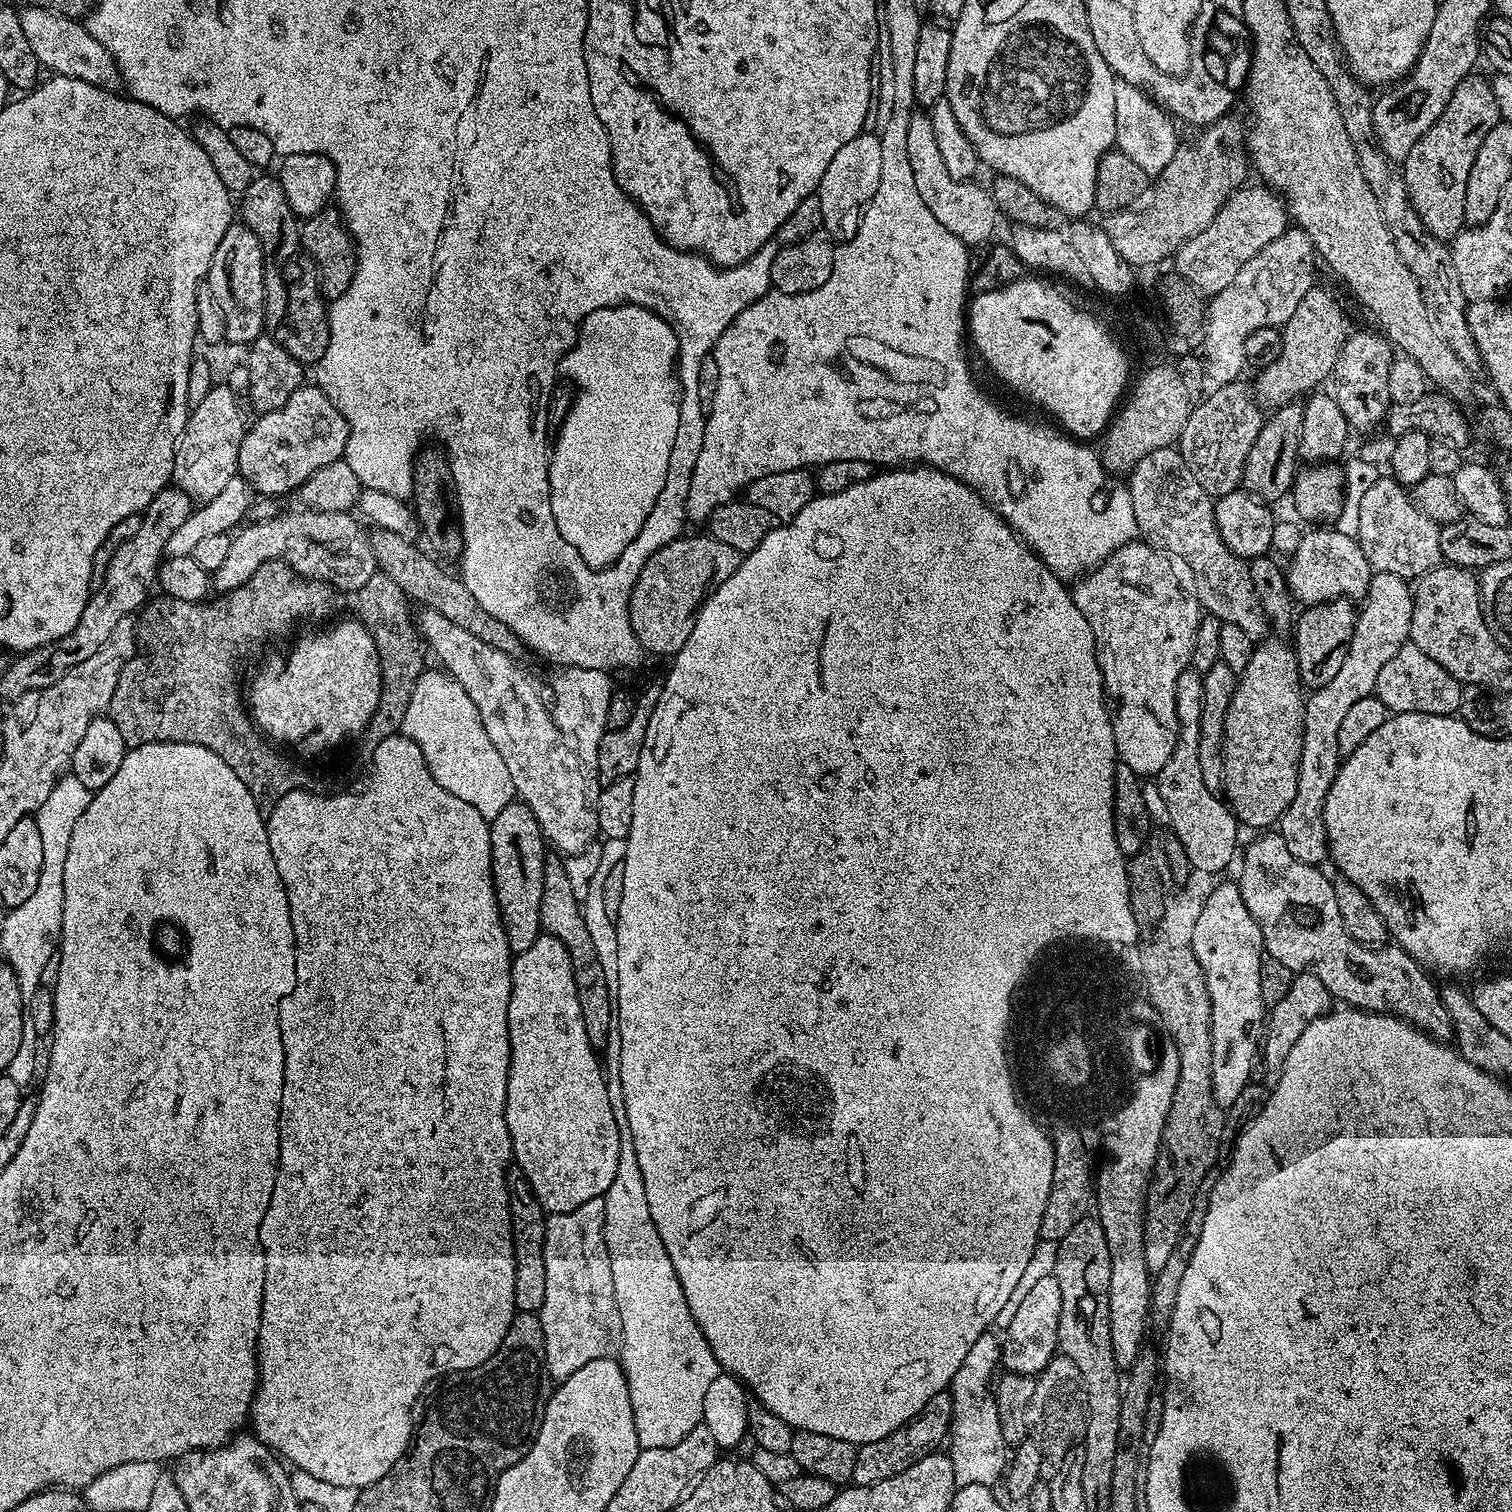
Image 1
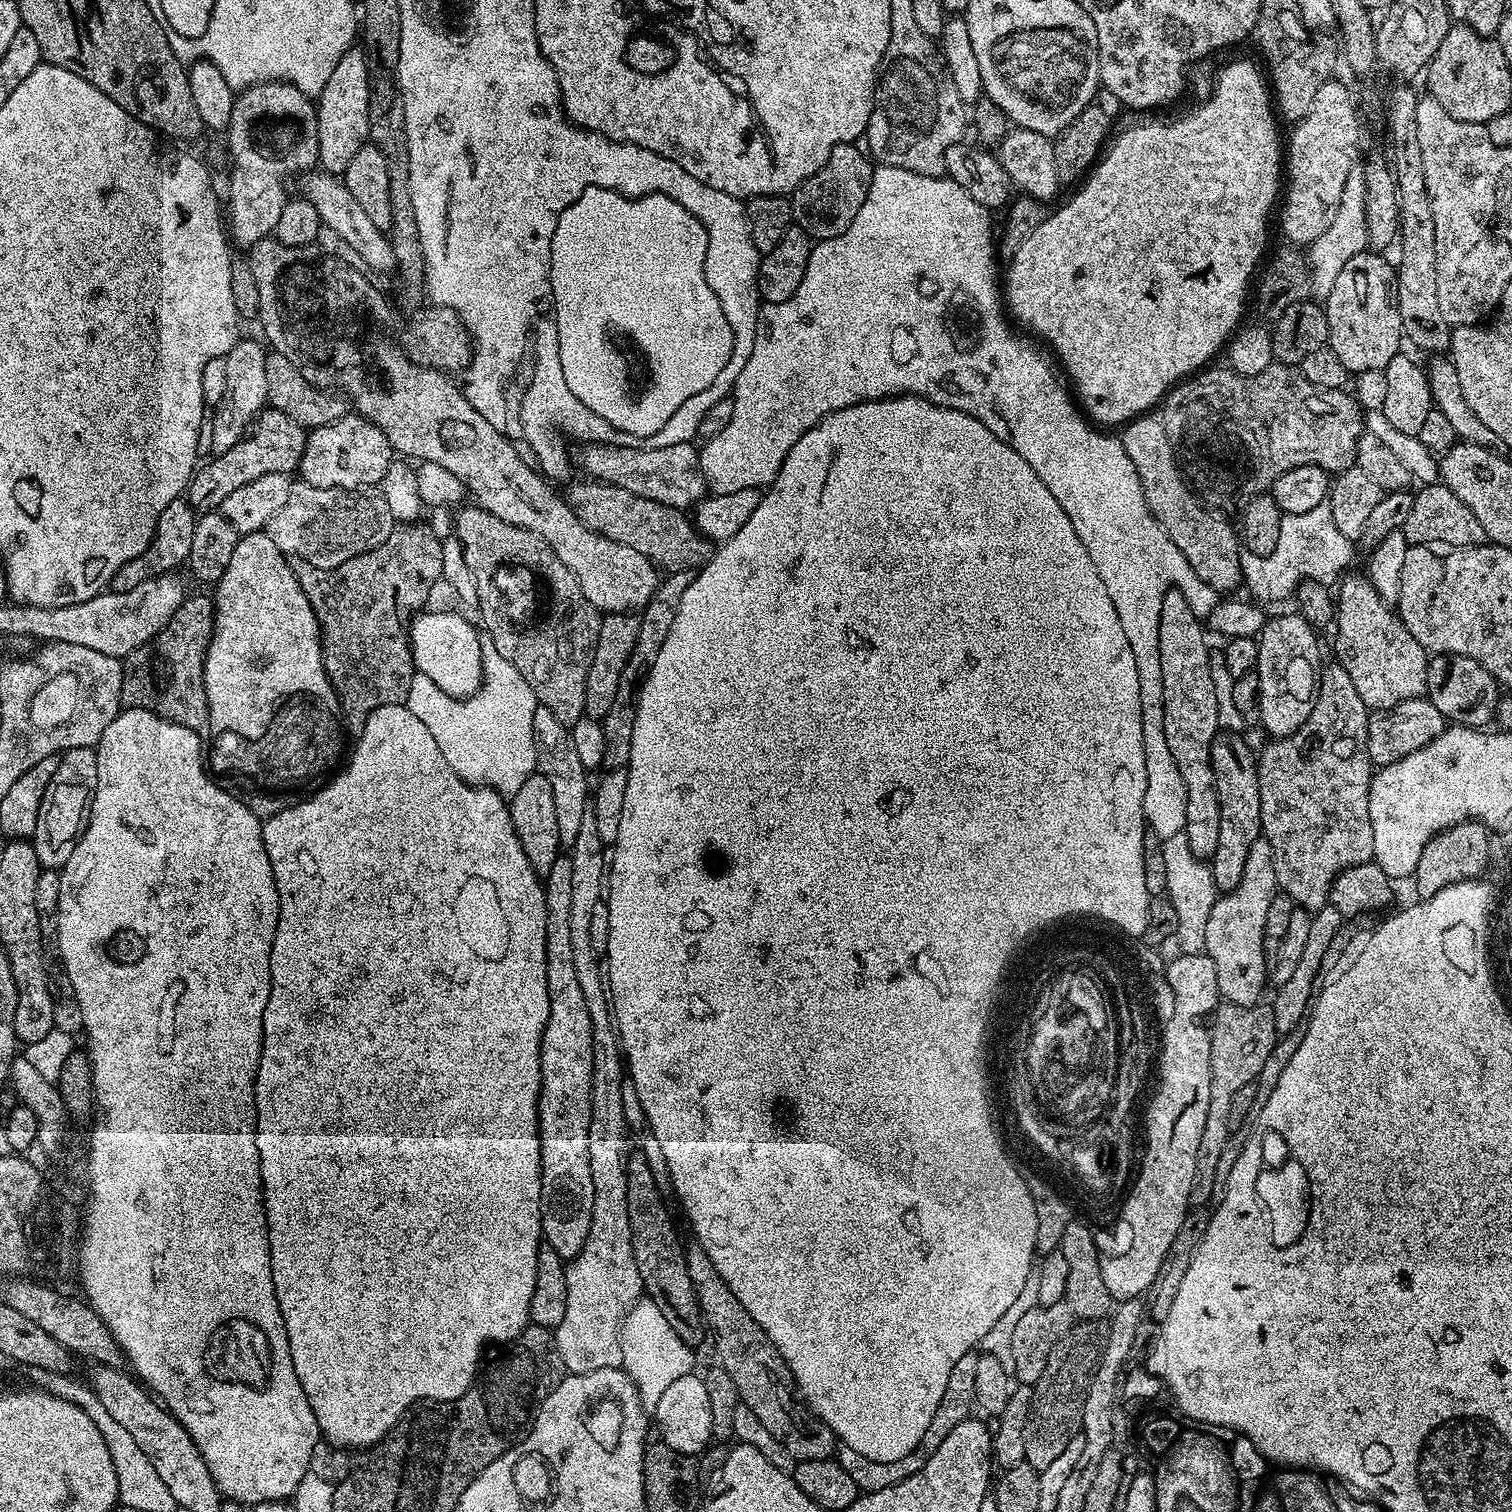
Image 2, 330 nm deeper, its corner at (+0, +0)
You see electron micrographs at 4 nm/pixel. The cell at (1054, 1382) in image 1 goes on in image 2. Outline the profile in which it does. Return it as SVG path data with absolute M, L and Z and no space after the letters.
M1085 1320L1083 1324L1073 1325L1072 1329L1056 1343L1050 1358L1046 1362L1046 1370L1042 1370L1042 1378L1031 1389L1032 1405L1028 1408L1028 1421L1023 1421L1024 1441L1026 1442L1026 1454L1024 1455L1027 1464L1035 1472L1046 1470L1062 1450L1070 1442L1070 1438L1081 1435L1082 1432L1082 1406L1086 1406L1086 1390L1090 1390L1092 1376L1096 1373L1096 1367L1100 1362L1102 1342L1098 1340L1094 1328L1098 1324L1095 1320Z

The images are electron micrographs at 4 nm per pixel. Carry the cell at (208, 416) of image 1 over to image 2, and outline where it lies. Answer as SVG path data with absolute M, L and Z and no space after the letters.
M237 339L235 346L224 357L226 362L226 390L222 394L222 402L215 405L213 412L216 413L213 416L211 413L210 416L210 424L212 420L213 448L211 451L213 453L219 454L230 450L230 446L234 446L239 440L243 440L249 431L250 425L253 423L254 417L268 404L268 395L266 394L266 358L268 357L268 352L265 345L259 339L257 340Z

